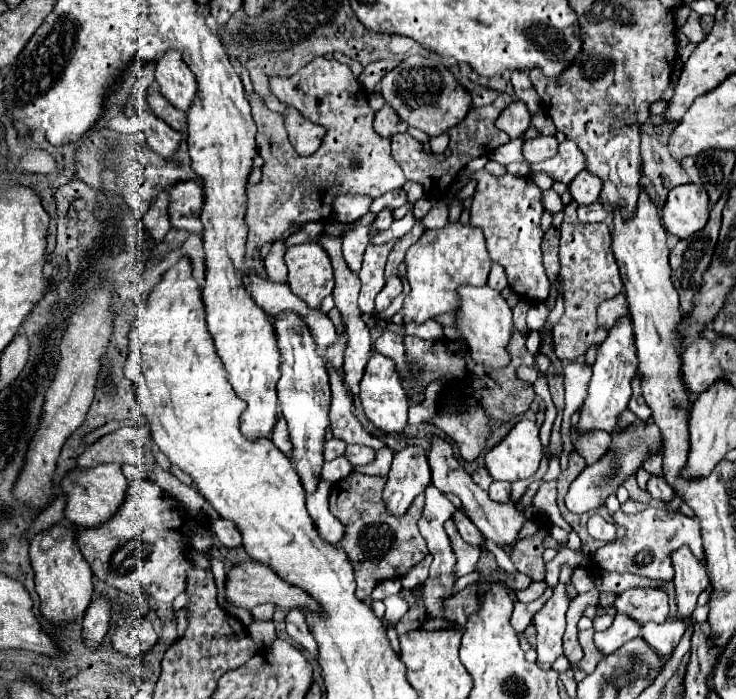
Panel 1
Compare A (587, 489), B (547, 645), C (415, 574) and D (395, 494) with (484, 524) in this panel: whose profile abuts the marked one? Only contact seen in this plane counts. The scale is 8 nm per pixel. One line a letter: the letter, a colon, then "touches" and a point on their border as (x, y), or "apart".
A: apart
B: apart
C: apart
D: touches (429, 466)

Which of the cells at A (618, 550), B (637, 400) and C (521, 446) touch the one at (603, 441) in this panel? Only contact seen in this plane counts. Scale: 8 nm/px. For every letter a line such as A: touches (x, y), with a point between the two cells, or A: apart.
A: apart
B: apart
C: apart

